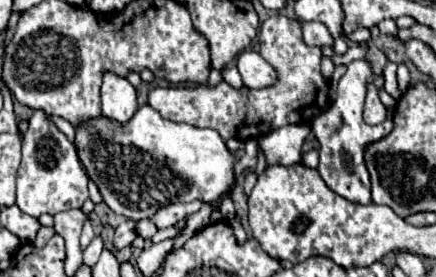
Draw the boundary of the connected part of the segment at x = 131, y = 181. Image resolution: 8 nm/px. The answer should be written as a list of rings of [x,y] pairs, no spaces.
[[[149,105],[139,107],[129,125],[113,123],[105,117],[93,119],[93,123],[77,127],[75,139],[79,159],[99,187],[107,207],[133,221],[149,219],[169,203],[201,199],[213,207],[209,221],[219,223],[223,219],[219,203],[237,185],[235,155],[215,129],[163,119]]]

